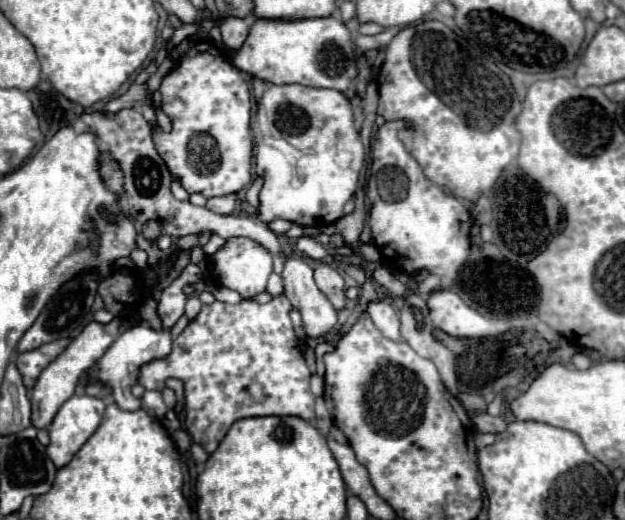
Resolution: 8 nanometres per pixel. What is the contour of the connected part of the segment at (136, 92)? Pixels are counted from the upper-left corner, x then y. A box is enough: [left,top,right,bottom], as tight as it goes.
[104,59,158,111]

